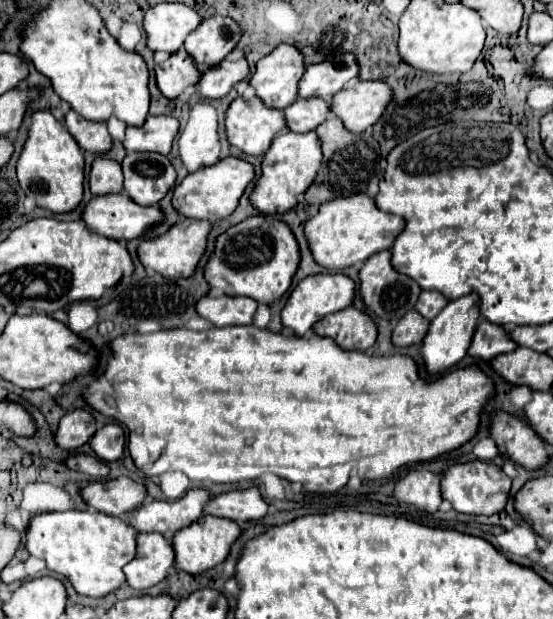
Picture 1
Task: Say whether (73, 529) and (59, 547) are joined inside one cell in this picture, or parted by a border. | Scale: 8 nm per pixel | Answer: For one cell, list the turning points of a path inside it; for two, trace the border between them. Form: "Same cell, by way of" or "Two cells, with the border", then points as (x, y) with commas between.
Same cell, by way of (61, 534)

